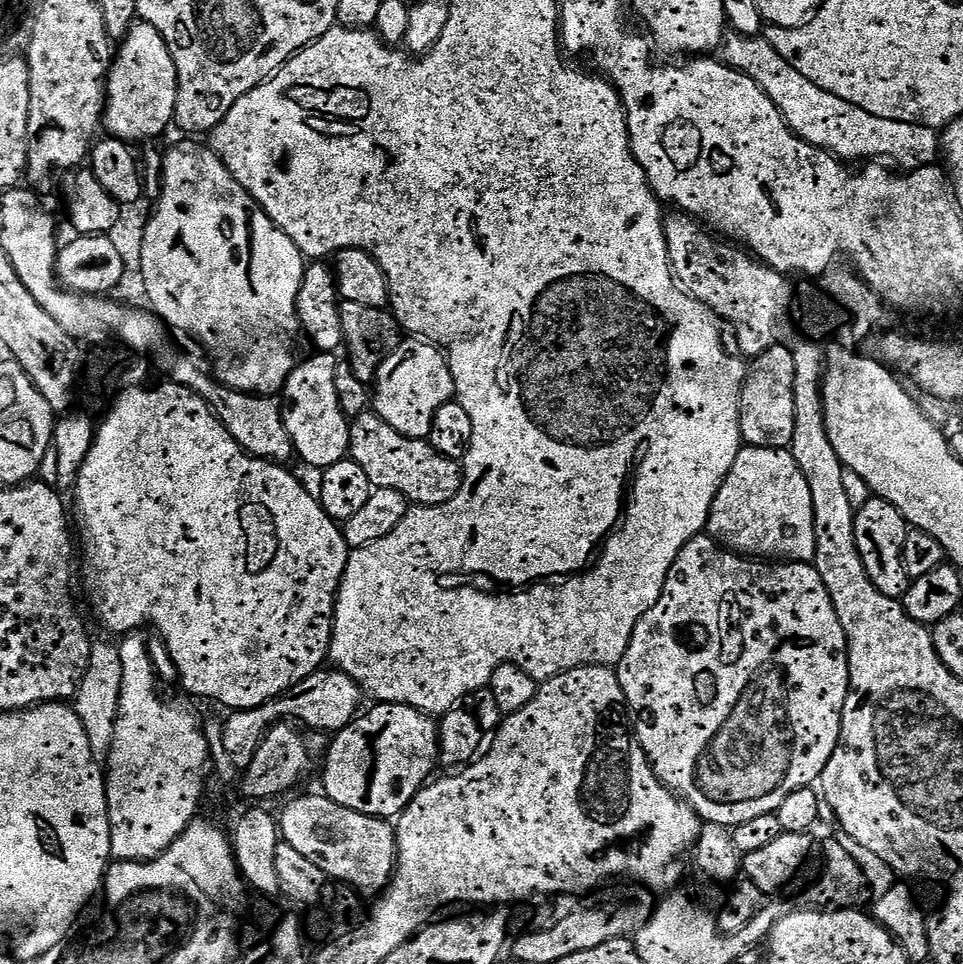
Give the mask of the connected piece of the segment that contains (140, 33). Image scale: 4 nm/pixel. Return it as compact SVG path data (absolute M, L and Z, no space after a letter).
M143 22L133 23L132 27L128 29L127 36L123 37L121 46L118 48L118 55L115 57L110 77L106 82L106 107L104 109L104 119L102 121L103 127L108 128L107 135L109 137L122 140L125 142L133 142L132 140L148 140L151 136L160 136L168 128L168 123L173 123L176 114L176 95L180 89L180 78L178 76L178 70L176 69L176 63L172 57L172 49L168 47L168 44L164 41L164 35L159 32L154 26Z

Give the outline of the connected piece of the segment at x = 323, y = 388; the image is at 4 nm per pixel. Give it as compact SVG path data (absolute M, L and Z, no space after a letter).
M312 354L309 360L301 359L282 389L284 425L297 457L301 456L312 468L323 470L334 466L349 455L349 417L344 415L338 402L338 386L334 386L337 357L332 354Z

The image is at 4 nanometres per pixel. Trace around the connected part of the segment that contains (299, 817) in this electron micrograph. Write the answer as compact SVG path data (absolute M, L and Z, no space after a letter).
M323 794L302 796L292 801L280 814L278 820L281 837L285 843L293 846L300 854L310 858L329 879L363 890L383 891L391 881L395 872L396 857L399 856L396 844L395 827L383 817L358 814L349 807L339 806Z

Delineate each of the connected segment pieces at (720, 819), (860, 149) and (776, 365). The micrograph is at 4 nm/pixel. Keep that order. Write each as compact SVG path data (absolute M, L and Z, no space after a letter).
M707 534L694 537L690 542L686 542L686 546L682 546L682 550L674 562L674 566L670 566L670 574L662 586L662 594L658 598L658 602L654 602L654 606L638 622L638 626L632 635L630 646L626 650L618 671L620 673L620 685L628 699L627 707L631 711L632 708L636 711L636 724L634 720L635 735L638 737L640 745L643 746L644 753L648 755L648 761L652 764L652 768L655 769L657 776L681 800L685 800L700 815L701 821L708 823L709 820L712 824L725 824L728 830L736 828L739 824L746 823L752 818L759 818L762 815L775 813L782 806L782 802L786 802L786 798L790 798L790 794L794 794L794 790L815 785L819 781L820 775L826 770L826 762L830 762L830 758L840 741L842 710L846 702L846 694L848 693L848 639L842 630L842 622L838 622L838 614L830 602L830 594L826 590L826 586L822 582L818 570L808 562L761 562L756 558L745 558L717 544Z
M729 31L724 37L724 43L720 47L720 56L723 63L736 71L744 71L753 82L774 102L777 110L782 114L788 124L788 128L800 140L806 141L816 148L820 148L837 159L848 162L861 160L887 160L890 158L893 165L902 172L912 172L914 169L931 167L937 163L942 150L942 140L937 129L924 127L921 124L910 124L908 122L896 122L893 119L878 118L877 115L869 114L861 107L852 103L844 102L836 98L828 91L814 85L808 78L799 74L790 62L784 58L772 46L765 37L748 37L738 35L737 32Z
M787 343L775 344L770 350L766 350L761 356L751 361L752 369L747 369L740 385L740 439L745 445L754 448L788 448L794 438L794 358Z

